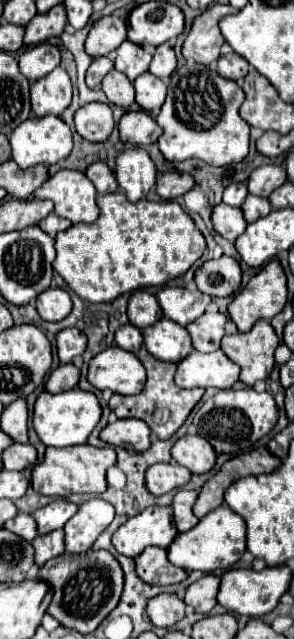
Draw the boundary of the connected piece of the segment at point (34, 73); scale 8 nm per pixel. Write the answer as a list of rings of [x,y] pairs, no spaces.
[[[37,44],[19,54],[19,70],[27,80],[39,80],[59,66],[59,48],[51,44]]]

